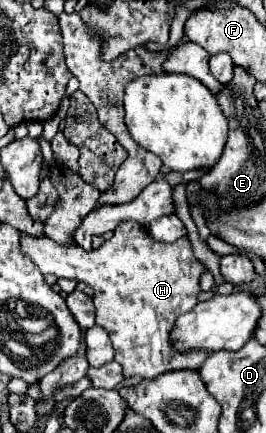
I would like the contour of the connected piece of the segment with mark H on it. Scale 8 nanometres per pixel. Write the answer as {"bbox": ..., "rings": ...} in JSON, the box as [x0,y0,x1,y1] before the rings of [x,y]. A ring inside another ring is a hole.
{"bbox":[21,221,209,379],"rings":[[[121,221],[113,237],[93,251],[59,245],[49,237],[31,237],[25,233],[21,233],[21,249],[43,275],[53,273],[55,277],[85,281],[95,289],[97,323],[109,331],[115,361],[123,367],[125,377],[139,375],[153,379],[159,373],[177,369],[197,371],[201,361],[209,357],[209,353],[171,353],[171,345],[167,345],[171,321],[197,305],[201,291],[199,275],[205,271],[193,257],[187,237],[175,243],[161,243],[137,221]]]}

